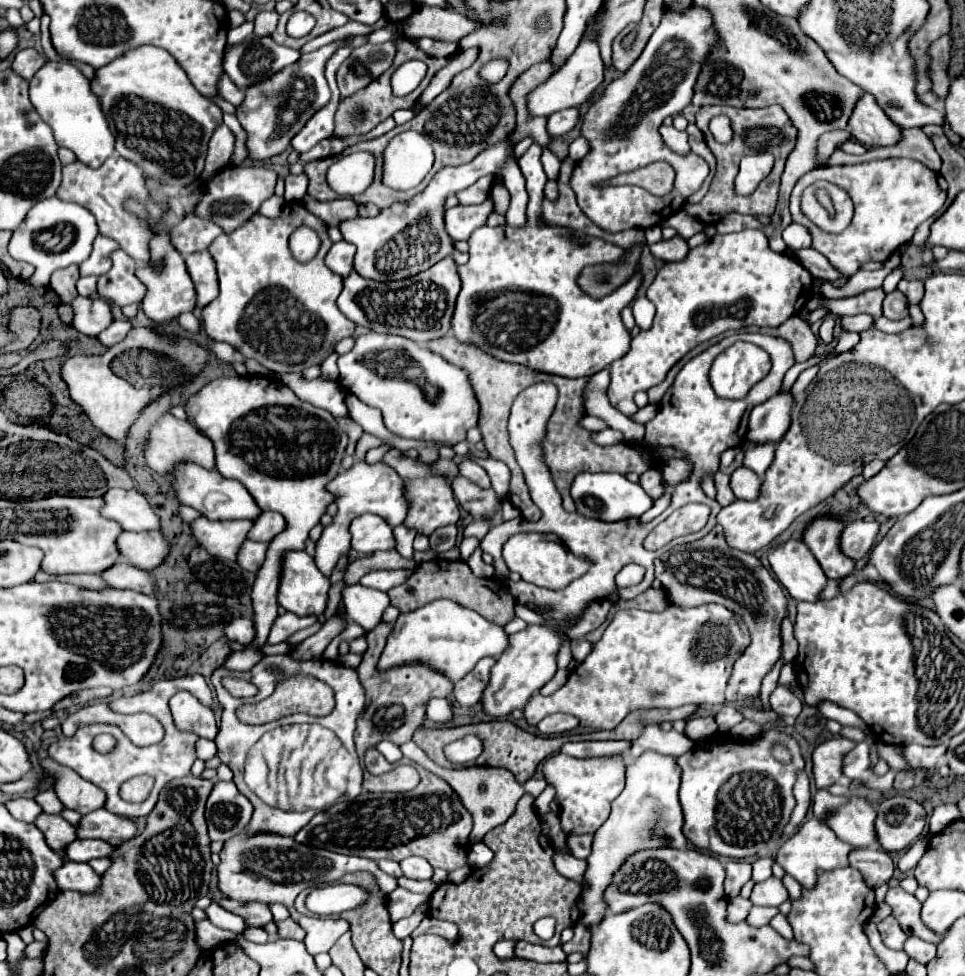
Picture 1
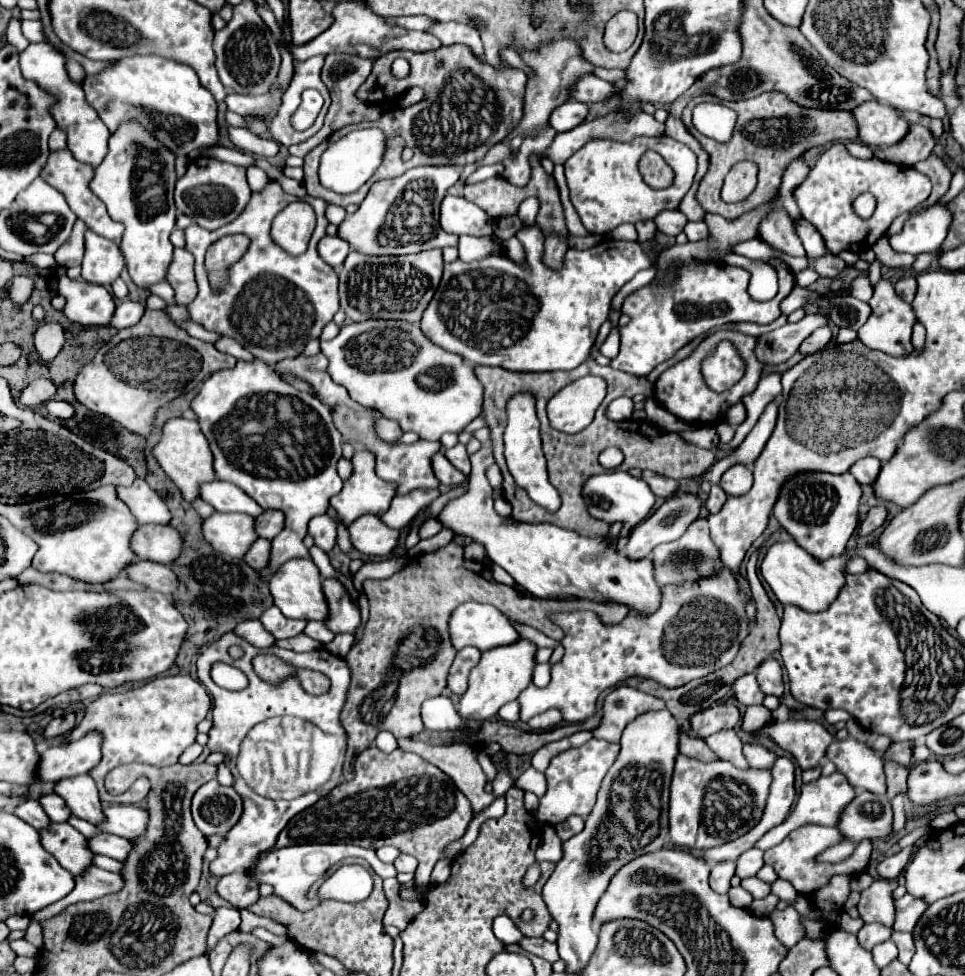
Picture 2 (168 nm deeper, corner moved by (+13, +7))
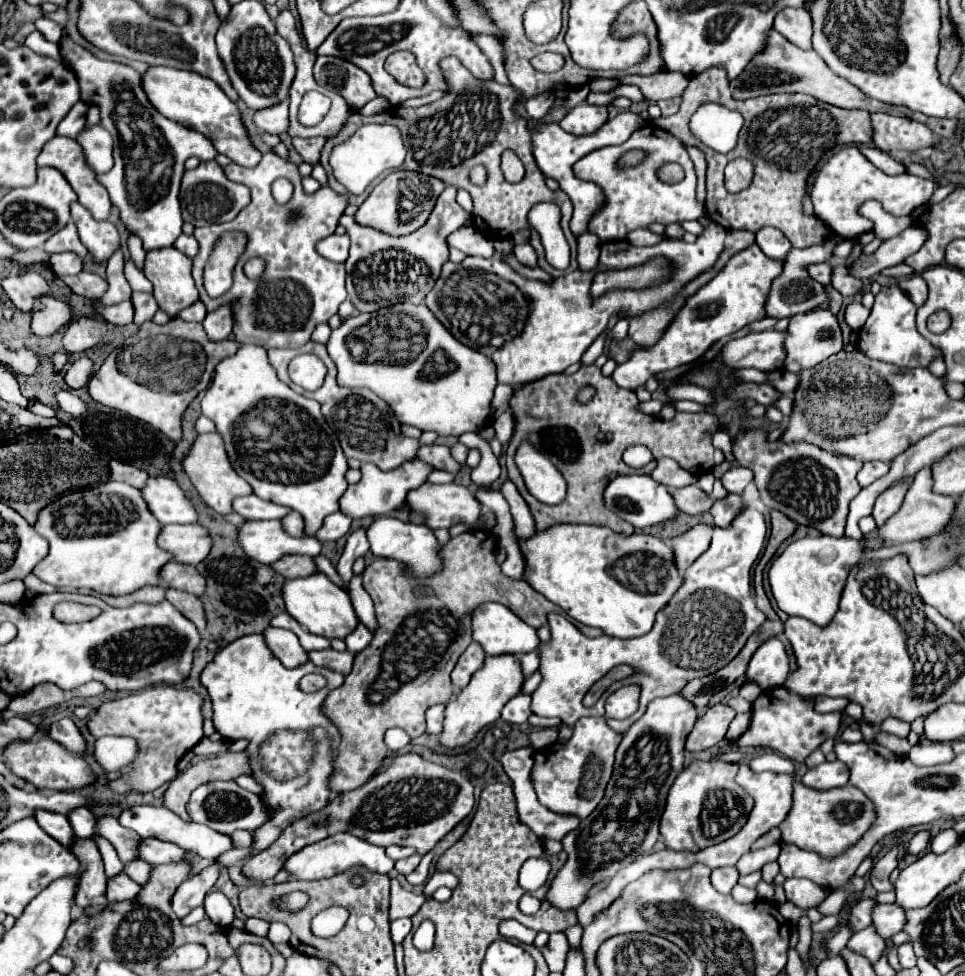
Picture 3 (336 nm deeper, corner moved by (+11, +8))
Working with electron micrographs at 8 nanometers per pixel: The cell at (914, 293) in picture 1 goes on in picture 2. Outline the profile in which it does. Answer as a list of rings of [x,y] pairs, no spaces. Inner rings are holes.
[[[911,276],[911,278],[903,278],[903,280],[897,280],[895,282],[895,290],[897,294],[905,300],[905,302],[913,302],[915,294],[917,294],[917,280]]]

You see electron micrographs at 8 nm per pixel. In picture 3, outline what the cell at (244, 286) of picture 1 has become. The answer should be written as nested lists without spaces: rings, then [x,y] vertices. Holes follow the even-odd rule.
[[[265,153],[261,163],[253,169],[231,163],[225,167],[225,175],[251,189],[251,203],[229,223],[195,229],[193,235],[201,245],[199,255],[193,259],[193,279],[199,289],[199,299],[205,303],[207,311],[215,311],[215,307],[221,307],[223,303],[235,303],[233,335],[241,345],[253,343],[265,349],[303,347],[311,339],[313,329],[319,323],[327,323],[337,313],[337,307],[347,299],[345,267],[323,259],[315,251],[317,241],[335,233],[337,221],[347,207],[347,199],[327,187],[311,195],[305,193],[297,165],[277,157],[275,153]],[[279,177],[289,179],[295,187],[291,201],[285,205],[279,205],[271,195],[271,183]],[[295,209],[299,211],[299,219],[289,221],[289,213]],[[231,229],[245,231],[249,235],[249,245],[235,267],[233,287],[225,295],[211,299],[203,289],[203,267],[207,263],[209,241],[215,241],[221,233]],[[253,257],[261,257],[265,261],[265,271],[259,279],[249,279],[243,273],[243,265]]]

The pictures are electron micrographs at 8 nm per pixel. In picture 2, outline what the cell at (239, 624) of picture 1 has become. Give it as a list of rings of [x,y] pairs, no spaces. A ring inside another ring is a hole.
[[[247,620],[245,624],[239,624],[235,632],[245,640],[249,640],[255,648],[269,648],[275,644],[273,634],[267,632],[259,620]]]

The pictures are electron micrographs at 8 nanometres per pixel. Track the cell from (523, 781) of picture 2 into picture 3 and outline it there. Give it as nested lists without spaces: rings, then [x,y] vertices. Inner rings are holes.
[[[432,852],[427,853],[421,859],[419,866],[406,876],[407,881],[412,885],[422,885],[429,876],[429,869],[433,861]]]

